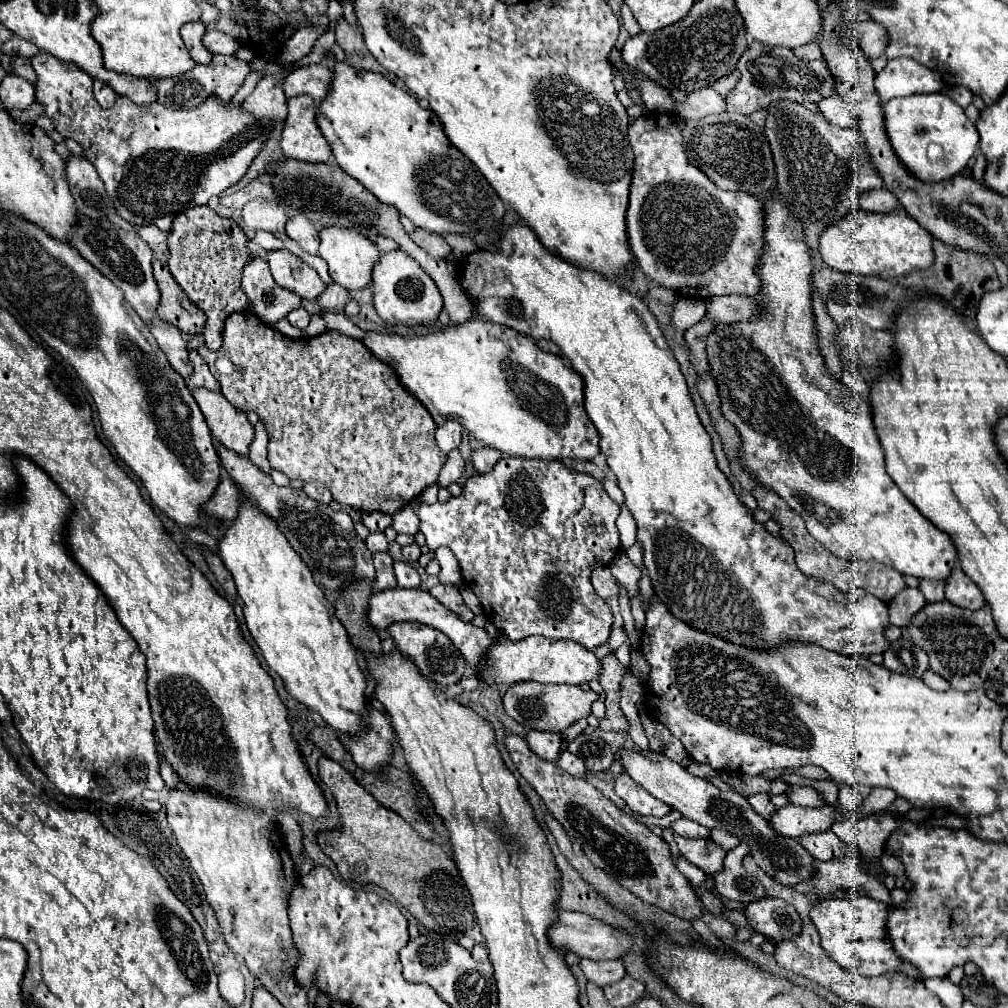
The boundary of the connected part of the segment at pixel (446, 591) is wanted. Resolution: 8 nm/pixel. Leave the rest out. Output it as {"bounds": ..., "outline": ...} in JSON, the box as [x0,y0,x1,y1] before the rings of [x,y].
{"bounds":[428,586,474,622],"outline":[[[434,586],[434,588],[430,588],[428,590],[438,602],[442,602],[442,606],[446,606],[448,610],[452,610],[454,614],[458,614],[464,622],[470,622],[472,618],[474,618],[474,614],[468,610],[468,606],[464,604],[464,600],[462,600],[462,596],[460,596],[460,592],[456,590],[456,588],[452,588],[452,586]]]}

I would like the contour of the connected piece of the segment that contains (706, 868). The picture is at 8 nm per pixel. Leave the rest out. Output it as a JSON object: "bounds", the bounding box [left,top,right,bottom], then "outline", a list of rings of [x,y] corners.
{"bounds":[676,836,726,876],"outline":[[[676,836],[676,844],[680,848],[680,854],[700,868],[706,876],[714,876],[722,870],[722,862],[726,858],[726,850],[722,846],[716,846],[710,838],[706,840],[688,840],[682,836]]]}

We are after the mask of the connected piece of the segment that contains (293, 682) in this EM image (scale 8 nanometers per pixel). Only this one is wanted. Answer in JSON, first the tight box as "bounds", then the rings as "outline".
{"bounds":[218,498,366,734],"outline":[[[242,498],[242,510],[238,510],[238,518],[234,518],[234,522],[218,540],[218,554],[232,574],[238,596],[244,602],[244,618],[252,638],[260,646],[266,664],[284,680],[288,694],[306,704],[310,710],[318,712],[338,732],[358,734],[364,726],[362,718],[366,714],[366,680],[360,672],[358,652],[350,644],[344,626],[336,620],[334,604],[314,582],[312,572],[292,550],[278,524],[252,502]]]}

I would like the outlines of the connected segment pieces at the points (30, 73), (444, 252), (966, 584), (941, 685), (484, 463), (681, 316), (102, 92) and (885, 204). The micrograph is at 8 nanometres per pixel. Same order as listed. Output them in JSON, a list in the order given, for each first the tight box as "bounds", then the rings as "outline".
[{"bounds":[12,56,36,84],"outline":[[[14,56],[12,58],[12,74],[20,76],[20,78],[26,78],[32,84],[36,82],[36,74],[34,74],[34,70],[30,70],[30,60],[26,60],[22,56]]]},{"bounds":[410,228,450,258],"outline":[[[416,228],[414,234],[410,234],[410,238],[430,256],[434,258],[446,258],[450,254],[450,246],[442,240],[442,236],[438,234],[432,234],[432,232],[426,232],[422,228]]]},{"bounds":[944,568,986,610],"outline":[[[960,568],[952,570],[944,592],[948,602],[954,602],[954,606],[962,606],[968,610],[978,610],[986,604],[980,588]]]},{"bounds":[922,670,950,690],"outline":[[[926,670],[926,674],[922,676],[922,680],[932,688],[932,690],[948,690],[950,684],[946,684],[946,680],[942,680],[938,674],[934,674],[932,670]]]},{"bounds":[472,448,500,472],"outline":[[[480,448],[472,452],[472,466],[476,472],[488,472],[500,460],[500,452],[494,448]]]},{"bounds":[672,298,706,330],"outline":[[[678,298],[672,310],[672,326],[676,330],[688,330],[706,314],[702,298]]]},{"bounds":[94,80,118,108],"outline":[[[94,80],[94,96],[96,96],[96,100],[98,100],[98,104],[100,104],[102,108],[114,106],[114,102],[116,102],[116,98],[118,98],[118,94],[112,90],[112,86],[108,86],[108,84],[102,82],[102,80]]]},{"bounds":[858,188,898,212],"outline":[[[880,188],[880,190],[862,192],[858,196],[858,204],[866,212],[890,212],[898,206],[898,200],[892,192],[888,192],[886,188]]]}]

